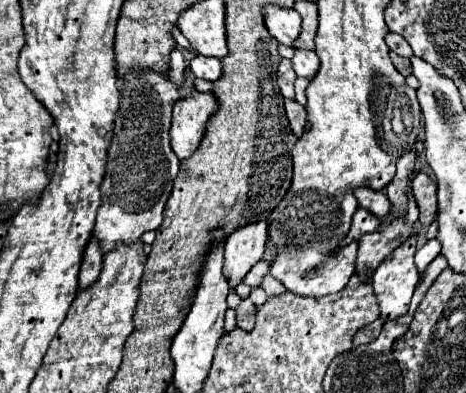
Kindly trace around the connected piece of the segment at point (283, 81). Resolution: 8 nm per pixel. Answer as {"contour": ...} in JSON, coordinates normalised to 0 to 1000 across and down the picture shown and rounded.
{"contour":[[[603,150],[599,176],[594,176],[594,211],[603,226],[603,242],[616,252],[633,252],[633,232],[629,232],[629,211],[633,211],[633,181],[624,170],[620,150]]]}

